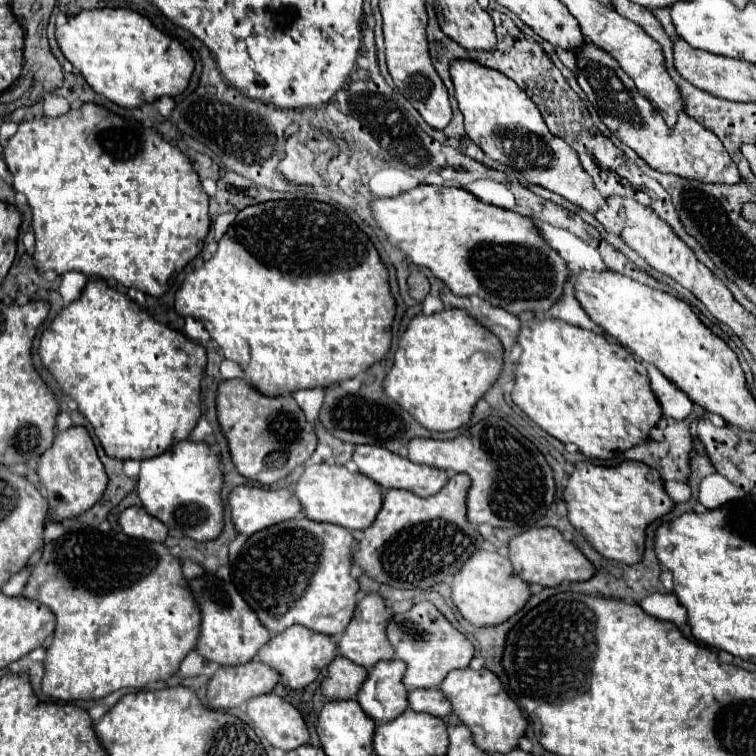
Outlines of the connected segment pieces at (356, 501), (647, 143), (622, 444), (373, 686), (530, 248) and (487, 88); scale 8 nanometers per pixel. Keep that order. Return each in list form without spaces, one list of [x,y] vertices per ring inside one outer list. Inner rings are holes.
[[[309,465],[293,487],[303,507],[303,517],[317,523],[333,523],[345,529],[367,529],[381,509],[381,487],[361,473],[351,473],[343,465]]]
[[[583,41],[583,47],[575,49],[577,57],[577,71],[575,79],[579,87],[585,91],[591,105],[597,109],[601,121],[611,129],[613,135],[617,135],[625,145],[629,145],[649,167],[665,173],[675,173],[687,179],[697,179],[703,183],[737,183],[739,171],[729,153],[725,151],[723,143],[713,135],[709,129],[705,129],[701,123],[697,123],[687,113],[679,113],[679,119],[675,127],[669,127],[659,111],[655,111],[637,91],[635,83],[629,79],[629,75],[619,67],[619,63],[597,47],[591,41]]]
[[[545,317],[545,319],[533,319],[529,321],[527,325],[521,327],[519,335],[517,335],[517,343],[519,347],[523,349],[519,361],[517,361],[517,367],[515,367],[515,389],[511,393],[511,399],[513,403],[533,421],[537,423],[545,433],[553,435],[555,439],[559,439],[561,443],[575,443],[579,447],[579,451],[587,457],[593,457],[593,459],[609,459],[613,457],[615,451],[625,451],[629,447],[635,447],[639,445],[641,441],[645,441],[649,437],[649,429],[657,425],[657,421],[661,419],[661,407],[649,387],[649,377],[647,377],[647,369],[641,361],[637,361],[625,347],[621,347],[619,343],[615,341],[609,341],[605,335],[597,335],[593,331],[587,331],[587,329],[581,329],[581,327],[575,327],[575,325],[569,325],[561,319],[551,319],[551,317]]]
[[[397,659],[379,661],[369,669],[357,693],[357,703],[373,721],[391,721],[407,709],[407,689],[401,683],[403,673],[405,663]]]
[[[417,185],[395,197],[379,197],[369,203],[377,227],[387,235],[387,241],[401,249],[415,265],[427,267],[441,279],[453,295],[477,295],[495,307],[513,315],[523,311],[549,311],[555,299],[563,293],[567,279],[565,261],[539,237],[533,221],[519,213],[487,205],[461,187]]]
[[[453,61],[451,79],[455,85],[455,99],[465,117],[465,131],[487,157],[517,169],[529,183],[541,185],[579,205],[591,213],[607,233],[621,235],[619,215],[609,207],[607,197],[593,187],[593,179],[589,179],[587,171],[581,167],[573,147],[547,129],[539,109],[515,81],[471,61]]]

